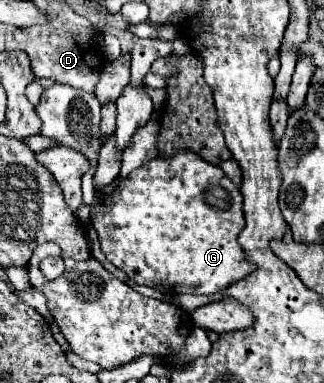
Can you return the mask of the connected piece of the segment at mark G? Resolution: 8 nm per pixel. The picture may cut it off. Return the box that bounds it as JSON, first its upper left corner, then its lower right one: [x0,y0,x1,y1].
[91,152,255,294]

